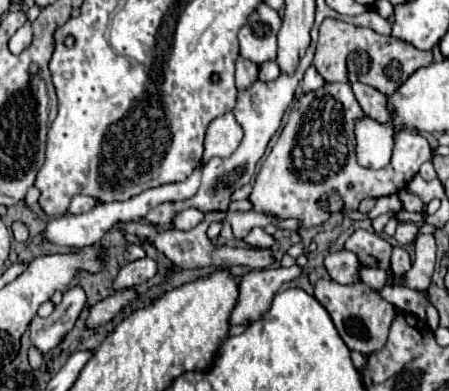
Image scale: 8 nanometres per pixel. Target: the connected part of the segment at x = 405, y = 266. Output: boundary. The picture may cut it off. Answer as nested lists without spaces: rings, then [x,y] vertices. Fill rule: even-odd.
[[[395,246],[393,254],[391,254],[391,270],[395,274],[405,274],[407,270],[411,270],[411,258],[407,254],[407,250],[403,246]]]

